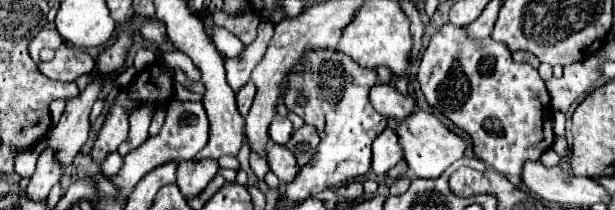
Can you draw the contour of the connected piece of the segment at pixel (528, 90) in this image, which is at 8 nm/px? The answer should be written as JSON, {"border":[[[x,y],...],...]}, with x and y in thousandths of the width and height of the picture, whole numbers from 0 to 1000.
{"border":[[[724,114],[698,200],[681,343],[675,362],[698,505],[727,552],[743,610],[756,619],[769,667],[769,724],[789,781],[802,790],[818,838],[844,838],[854,771],[873,771],[886,714],[896,705],[899,638],[899,514],[896,467],[876,343],[860,305],[841,305],[821,210],[789,181],[769,200],[756,181],[756,143]]]}

